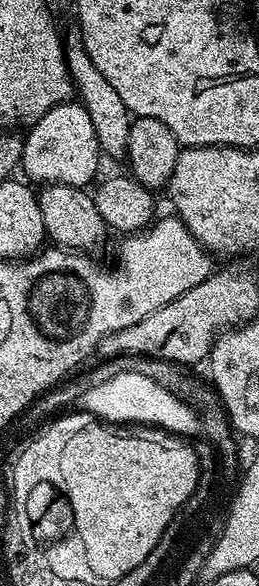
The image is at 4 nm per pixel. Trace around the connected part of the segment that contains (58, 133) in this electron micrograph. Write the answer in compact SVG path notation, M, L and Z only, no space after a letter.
M81 102L61 103L52 109L48 109L48 113L44 113L39 119L35 119L33 123L29 124L27 131L30 132L25 132L22 140L22 162L20 167L23 172L26 170L27 177L25 176L25 178L31 184L59 183L60 185L86 189L90 187L90 182L92 182L91 184L95 182L94 174L98 171L98 159L100 160L96 128L92 126L92 117L88 117L88 113L83 109Z

